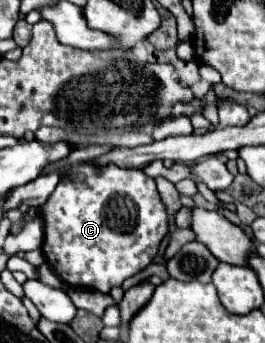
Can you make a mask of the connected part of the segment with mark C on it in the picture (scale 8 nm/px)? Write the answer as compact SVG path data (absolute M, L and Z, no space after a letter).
M80 164L68 180L56 186L42 208L46 262L64 284L94 288L102 294L144 270L168 232L168 216L156 182L142 170L126 170L114 164L102 170Z

